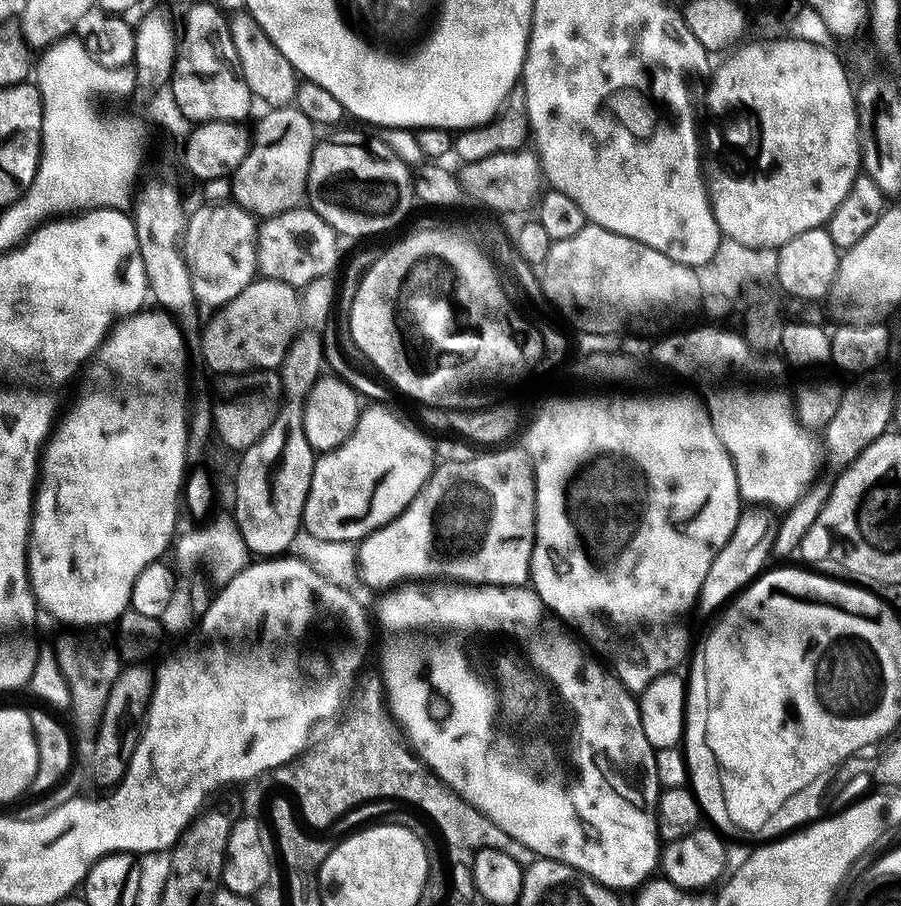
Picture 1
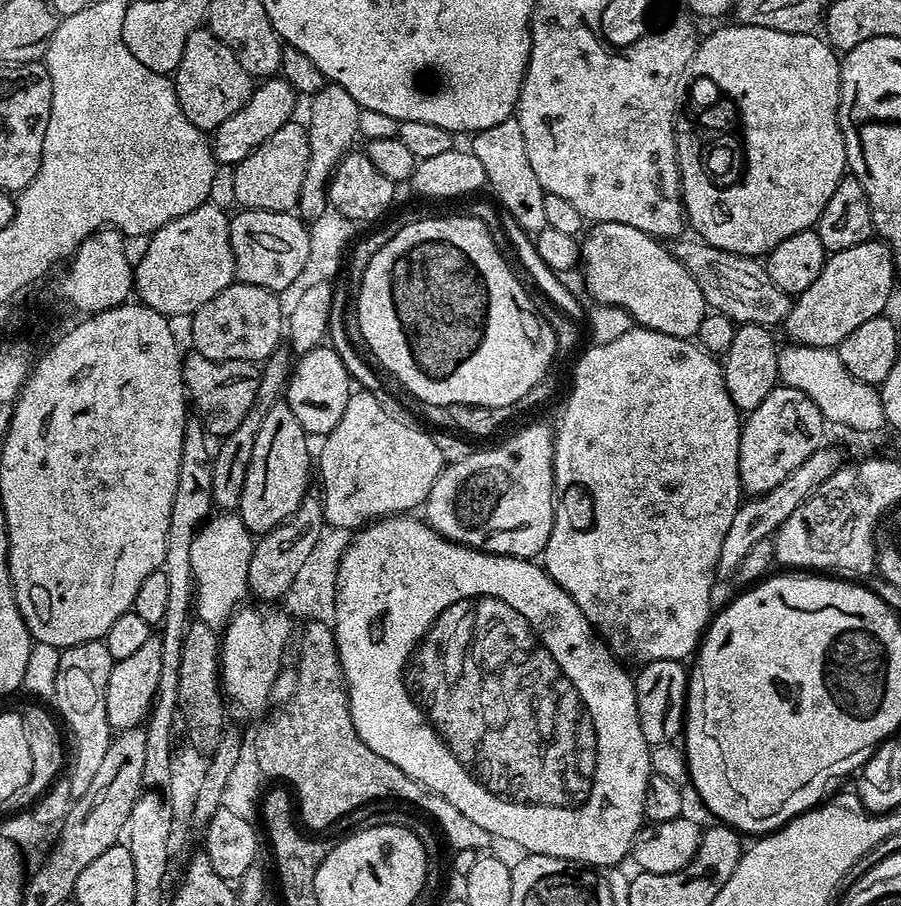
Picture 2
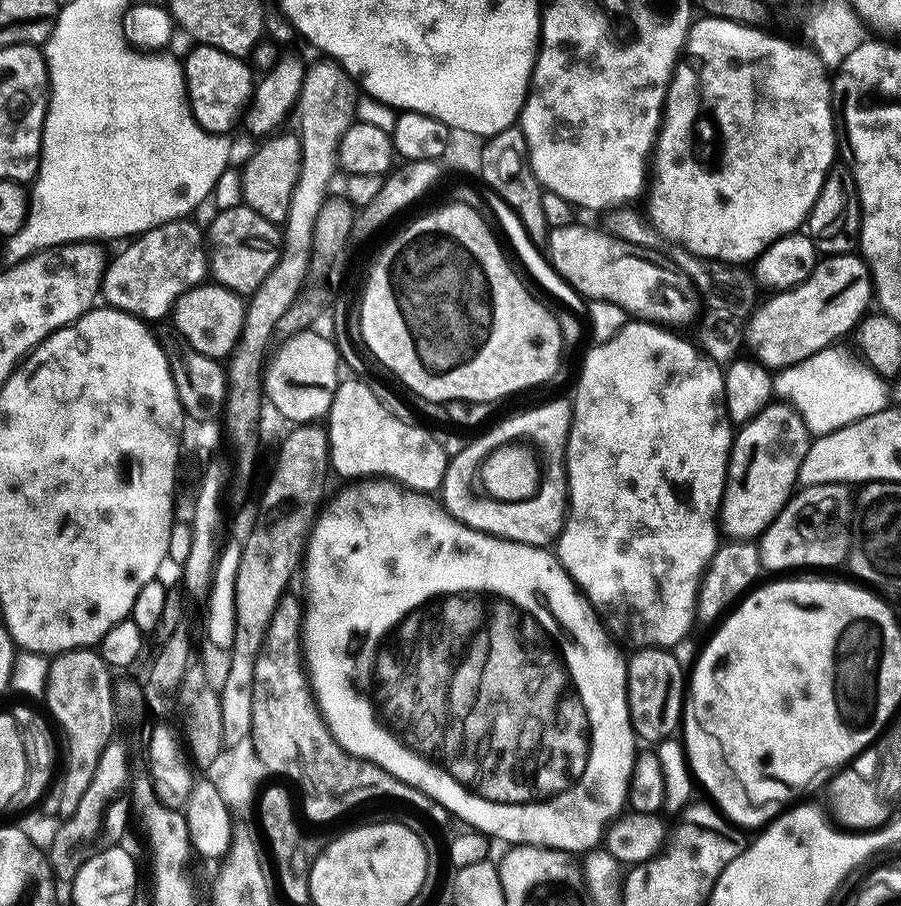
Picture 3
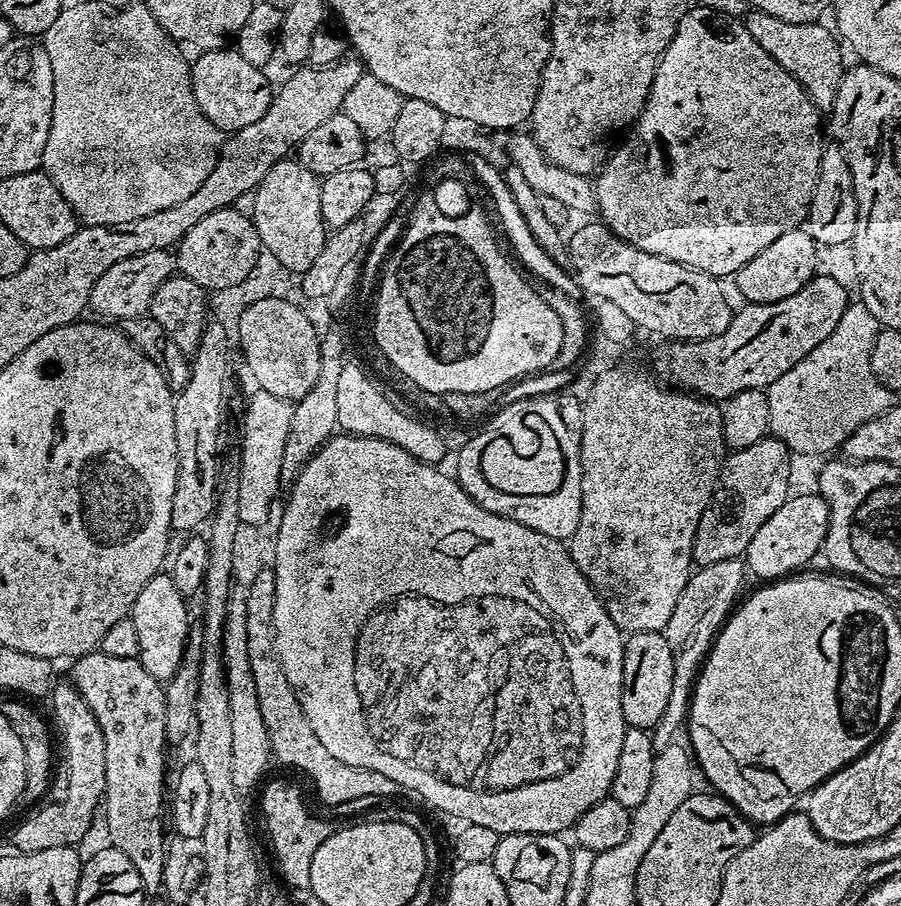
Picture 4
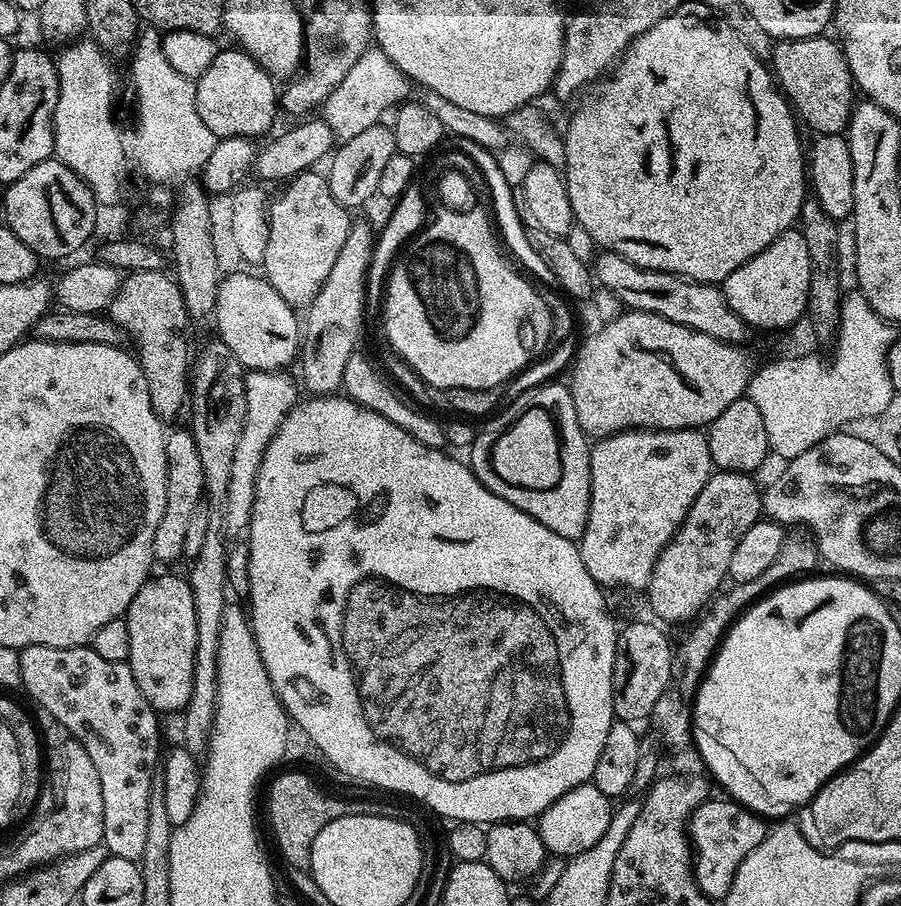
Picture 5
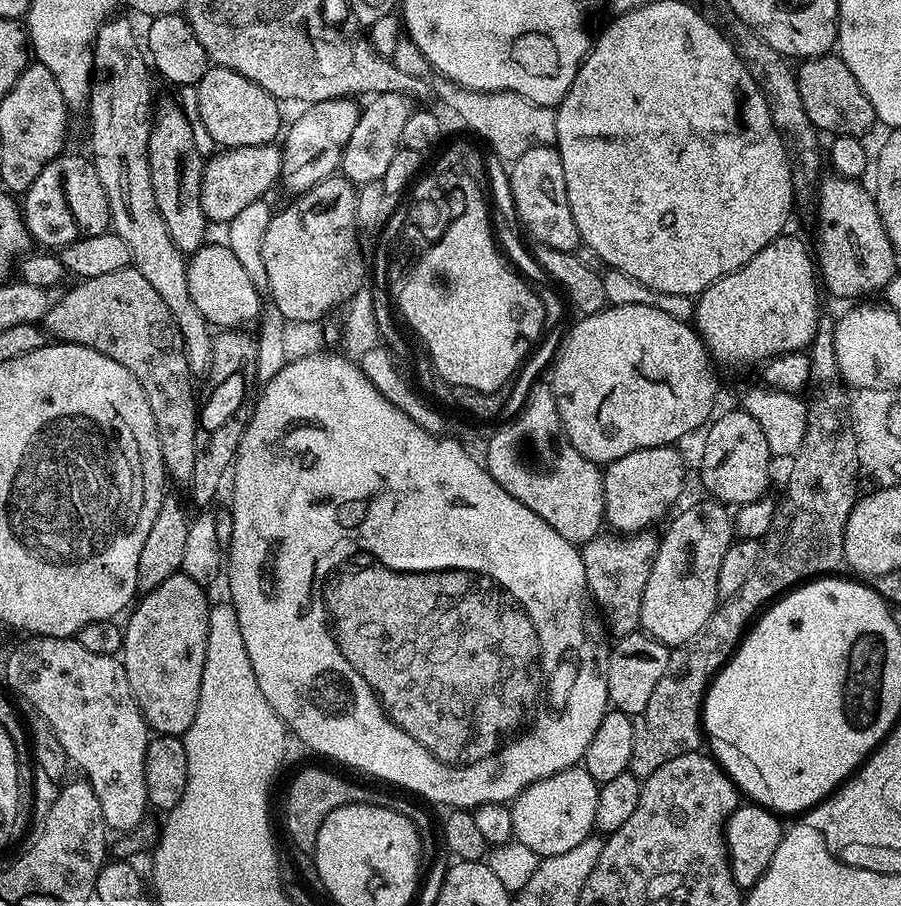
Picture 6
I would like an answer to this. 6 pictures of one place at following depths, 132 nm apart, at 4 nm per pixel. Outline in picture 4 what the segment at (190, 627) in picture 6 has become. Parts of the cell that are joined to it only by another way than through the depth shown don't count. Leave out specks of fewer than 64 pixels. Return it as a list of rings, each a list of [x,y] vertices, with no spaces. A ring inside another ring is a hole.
[[[167,574],[150,578],[150,582],[142,586],[142,594],[134,598],[130,619],[138,634],[138,659],[142,666],[146,666],[146,674],[150,674],[150,678],[161,682],[174,678],[174,670],[178,670],[178,662],[182,660],[184,645],[188,639],[188,604],[189,601],[181,595]]]

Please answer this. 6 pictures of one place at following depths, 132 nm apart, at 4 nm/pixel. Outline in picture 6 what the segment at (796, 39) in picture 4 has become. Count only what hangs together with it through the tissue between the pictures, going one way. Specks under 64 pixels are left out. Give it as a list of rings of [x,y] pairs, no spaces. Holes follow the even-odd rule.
[[[838,54],[810,56],[799,61],[796,68],[798,94],[802,94],[802,106],[806,106],[806,118],[814,122],[821,133],[829,137],[858,136],[867,137],[872,124],[877,123],[874,106],[870,106],[870,98],[862,94],[862,86],[858,86],[858,78],[850,74],[850,66],[842,62]]]

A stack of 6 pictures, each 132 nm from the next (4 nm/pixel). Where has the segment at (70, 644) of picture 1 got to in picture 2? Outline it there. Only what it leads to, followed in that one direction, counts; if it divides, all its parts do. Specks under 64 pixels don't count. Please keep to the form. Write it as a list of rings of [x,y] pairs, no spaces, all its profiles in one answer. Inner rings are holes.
[[[103,640],[82,642],[73,648],[63,649],[60,653],[54,701],[56,700],[57,708],[55,711],[70,737],[66,777],[70,782],[73,801],[80,800],[82,794],[90,790],[90,782],[94,782],[94,774],[99,769],[102,758],[106,758],[106,750],[114,735],[114,729],[106,718],[106,686],[110,682],[113,663],[110,650],[106,650]]]

